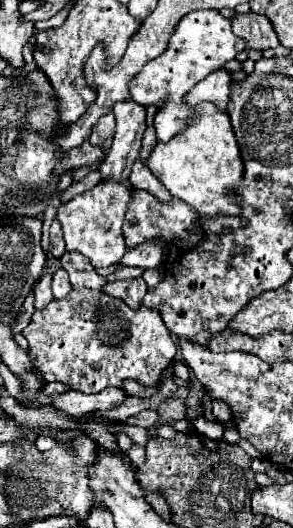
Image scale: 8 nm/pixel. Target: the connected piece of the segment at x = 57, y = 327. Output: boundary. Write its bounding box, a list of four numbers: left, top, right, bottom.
[23,251,177,393]

